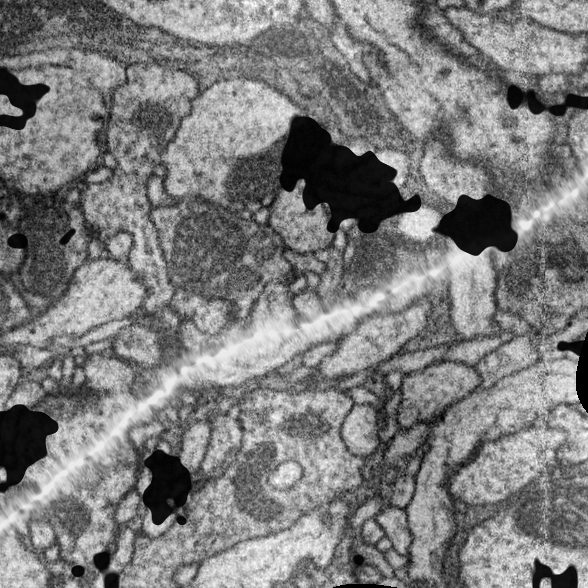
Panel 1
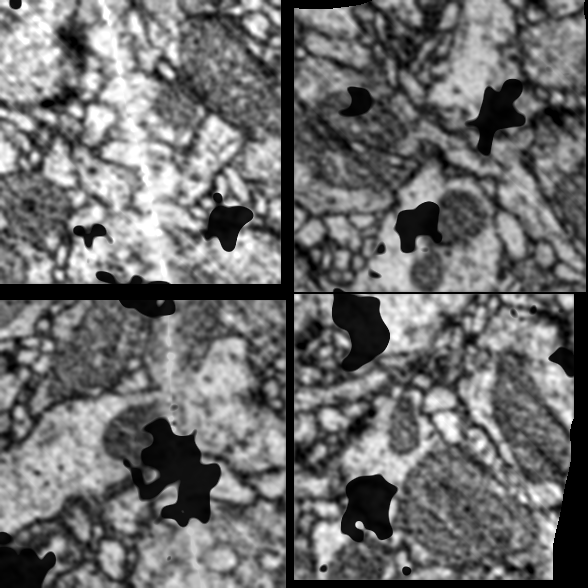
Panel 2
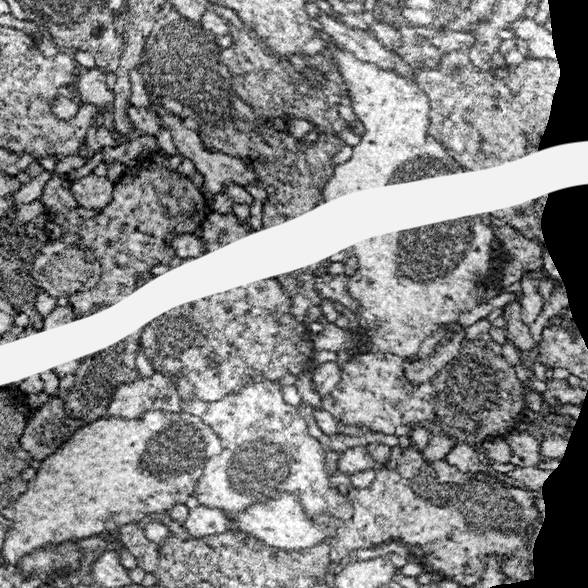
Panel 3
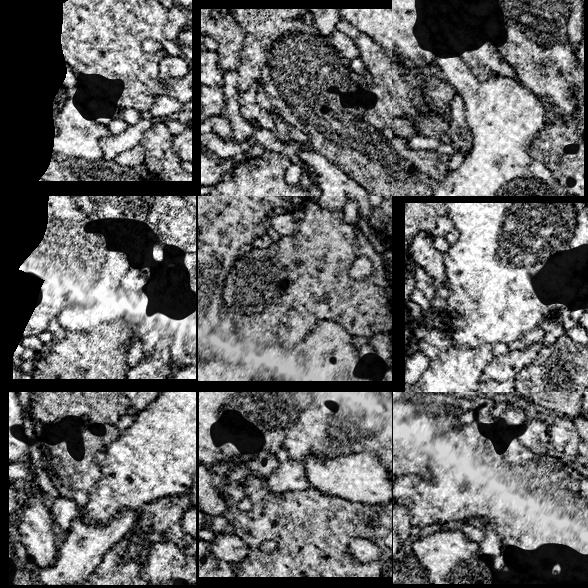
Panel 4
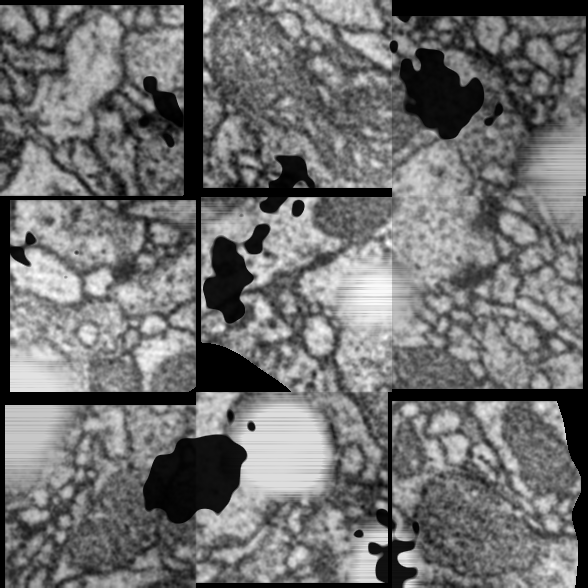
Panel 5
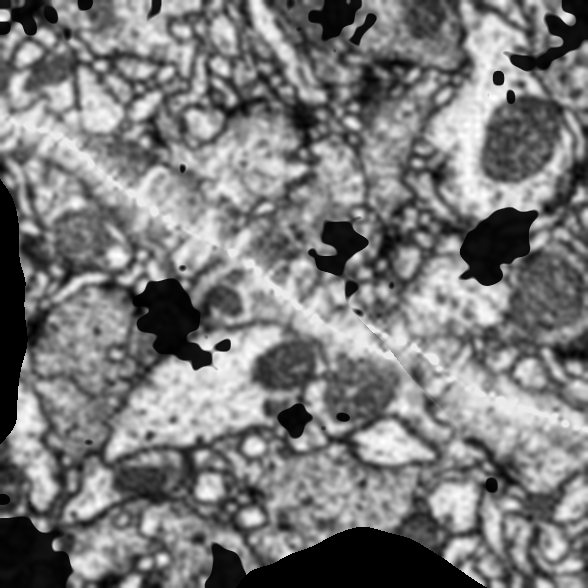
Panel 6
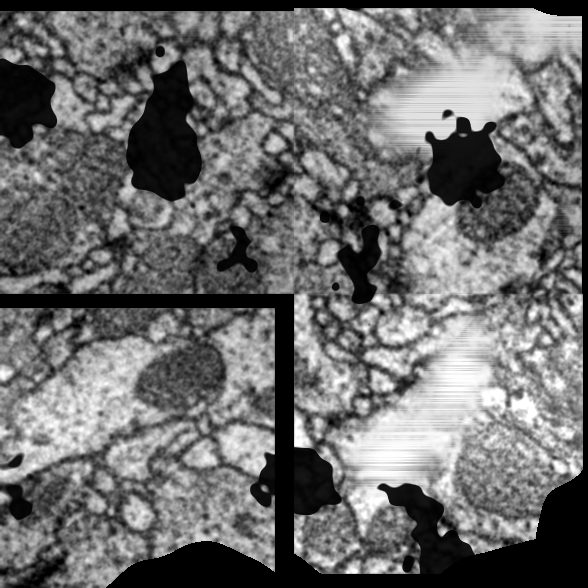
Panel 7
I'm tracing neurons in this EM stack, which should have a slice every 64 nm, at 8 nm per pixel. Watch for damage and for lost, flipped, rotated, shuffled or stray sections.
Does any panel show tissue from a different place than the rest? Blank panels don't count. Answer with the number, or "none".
1

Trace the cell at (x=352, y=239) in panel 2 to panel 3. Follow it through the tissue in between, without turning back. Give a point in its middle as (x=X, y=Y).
(x=334, y=286)

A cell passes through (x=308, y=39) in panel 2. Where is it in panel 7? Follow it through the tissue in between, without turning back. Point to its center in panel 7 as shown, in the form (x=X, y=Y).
(x=480, y=236)

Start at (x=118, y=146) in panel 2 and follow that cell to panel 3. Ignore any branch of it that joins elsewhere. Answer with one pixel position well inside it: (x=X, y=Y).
(x=92, y=193)

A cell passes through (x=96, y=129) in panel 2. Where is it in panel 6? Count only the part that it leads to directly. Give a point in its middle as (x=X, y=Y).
(x=182, y=29)

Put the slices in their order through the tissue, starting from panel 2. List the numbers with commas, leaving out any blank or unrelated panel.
2, 5, 7, 4, 3, 6

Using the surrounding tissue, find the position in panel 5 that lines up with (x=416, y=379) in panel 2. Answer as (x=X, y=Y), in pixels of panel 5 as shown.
(x=231, y=578)

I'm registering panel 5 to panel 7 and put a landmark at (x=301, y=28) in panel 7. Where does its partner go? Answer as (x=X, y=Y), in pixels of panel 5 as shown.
(x=269, y=46)

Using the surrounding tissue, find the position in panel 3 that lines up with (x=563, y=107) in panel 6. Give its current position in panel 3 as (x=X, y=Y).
(x=462, y=162)

